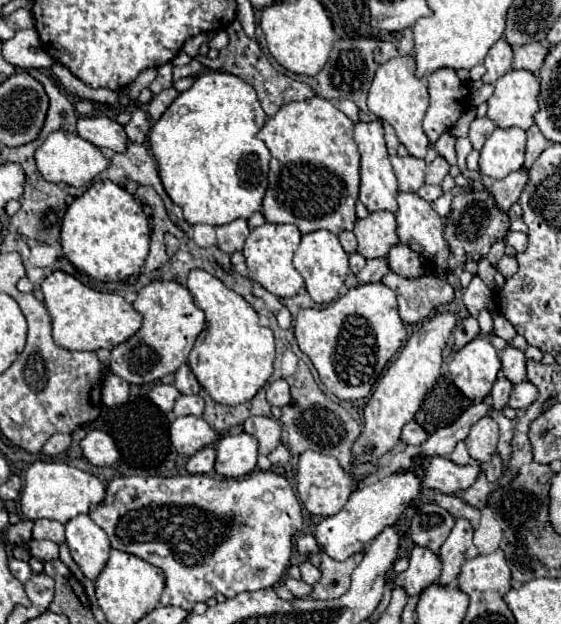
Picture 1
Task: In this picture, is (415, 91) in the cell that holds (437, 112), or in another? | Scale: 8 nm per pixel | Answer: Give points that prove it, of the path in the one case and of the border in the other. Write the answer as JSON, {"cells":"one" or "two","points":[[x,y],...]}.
{"cells":"two","points":[[426,79],[430,102],[429,107],[425,112],[425,117],[423,118],[422,125],[423,130],[425,131],[427,138],[429,139],[430,147]]}

